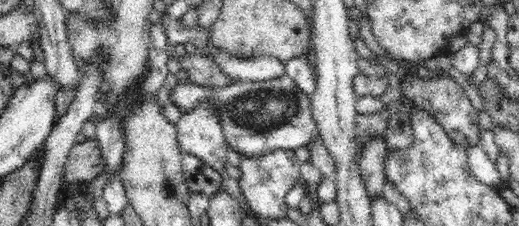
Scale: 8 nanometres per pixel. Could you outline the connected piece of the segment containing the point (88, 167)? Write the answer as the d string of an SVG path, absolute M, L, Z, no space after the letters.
M96 139L76 143L64 166L62 187L66 193L82 182L90 182L105 170L105 163Z

